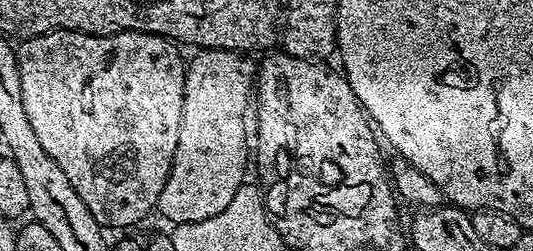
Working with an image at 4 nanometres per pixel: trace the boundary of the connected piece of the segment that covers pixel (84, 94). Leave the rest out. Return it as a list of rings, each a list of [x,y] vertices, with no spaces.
[[[54,30],[41,36],[22,39],[18,43],[21,104],[25,106],[25,116],[29,116],[29,125],[33,127],[41,148],[45,148],[45,152],[49,152],[49,156],[57,160],[57,168],[61,168],[61,172],[69,176],[69,184],[73,184],[77,196],[85,200],[85,208],[93,212],[99,225],[104,228],[135,226],[150,210],[154,211],[159,205],[161,188],[165,188],[165,180],[169,176],[173,156],[177,152],[177,136],[181,136],[181,112],[187,79],[187,67],[182,52],[184,53],[172,39],[162,38],[160,34],[142,34],[139,30],[126,30],[109,36],[93,36],[76,30]]]

